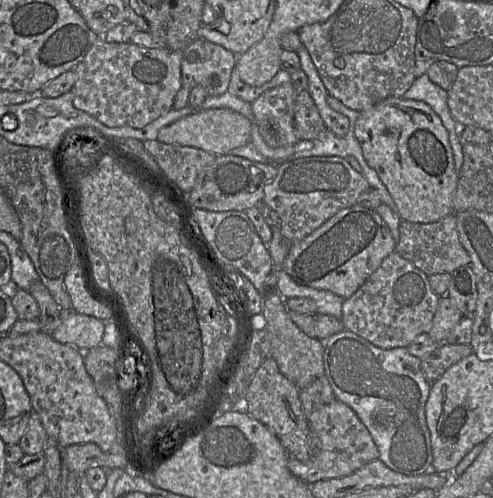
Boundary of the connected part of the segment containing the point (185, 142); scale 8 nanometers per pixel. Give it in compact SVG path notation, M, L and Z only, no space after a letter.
M228 108L196 110L193 114L162 127L157 140L165 144L176 144L201 149L217 156L250 143L252 122L245 116Z

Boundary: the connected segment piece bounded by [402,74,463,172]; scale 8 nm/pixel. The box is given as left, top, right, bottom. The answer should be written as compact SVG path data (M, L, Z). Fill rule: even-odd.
M426 74L416 77L411 87L403 95L404 99L425 102L441 118L449 133L457 172L463 164L463 146L459 138L459 125L453 119L448 107L447 91L434 84Z

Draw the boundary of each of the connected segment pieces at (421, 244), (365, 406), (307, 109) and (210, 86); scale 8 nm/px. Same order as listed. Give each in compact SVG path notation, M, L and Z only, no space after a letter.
M454 214L427 224L402 220L399 226L396 252L427 276L438 273L450 274L459 267L471 264L471 258L460 242Z
M347 329L321 341L324 374L336 399L349 406L366 426L379 451L379 460L409 476L434 472L425 416L431 383L421 369L422 360L410 354L407 347L382 349Z
M297 90L294 105L294 132L302 140L313 140L326 129L321 115L308 91Z
M196 38L183 51L182 87L191 90L200 85L206 89L208 96L224 94L228 91L236 57L221 45Z

